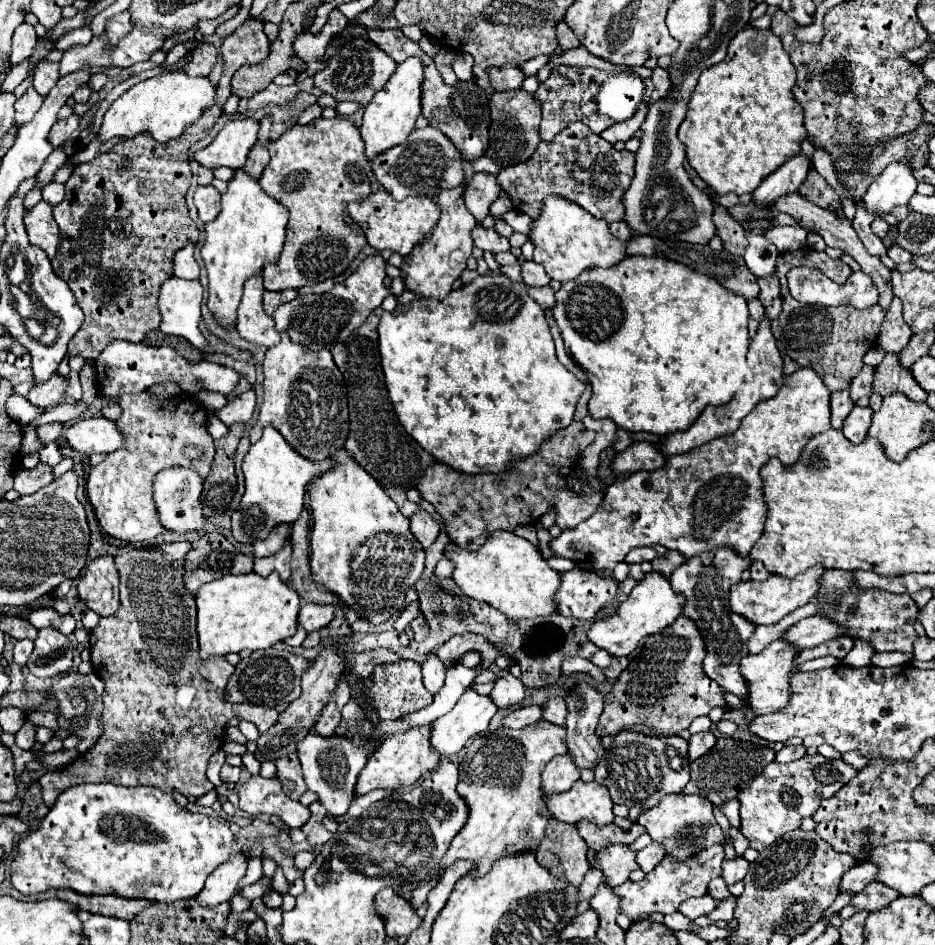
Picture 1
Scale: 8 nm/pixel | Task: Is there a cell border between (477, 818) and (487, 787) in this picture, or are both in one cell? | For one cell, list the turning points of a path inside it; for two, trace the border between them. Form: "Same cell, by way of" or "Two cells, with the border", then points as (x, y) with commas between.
Same cell, by way of (479, 803)

